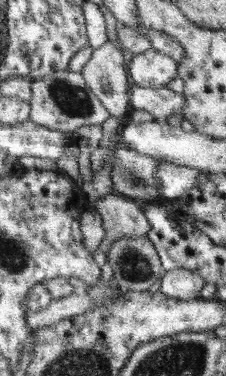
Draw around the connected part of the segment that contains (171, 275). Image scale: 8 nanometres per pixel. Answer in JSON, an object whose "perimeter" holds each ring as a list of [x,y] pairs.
{"perimeter":[[[173,269],[166,271],[161,279],[163,294],[179,300],[199,299],[199,292],[205,288],[206,280],[195,271],[189,269]]]}

